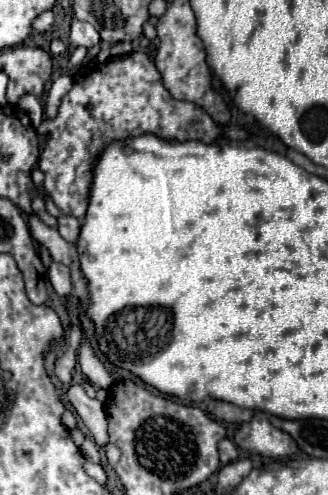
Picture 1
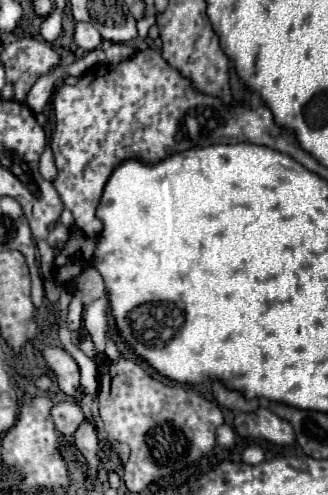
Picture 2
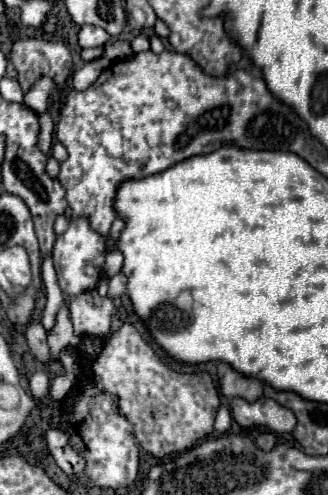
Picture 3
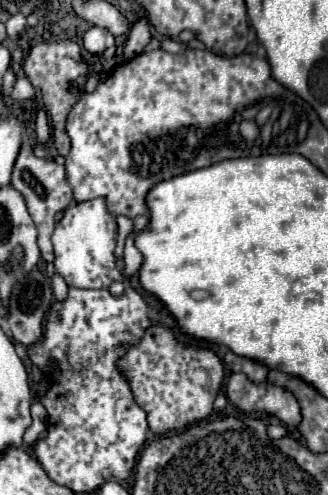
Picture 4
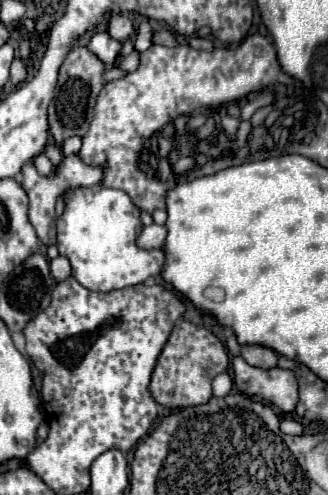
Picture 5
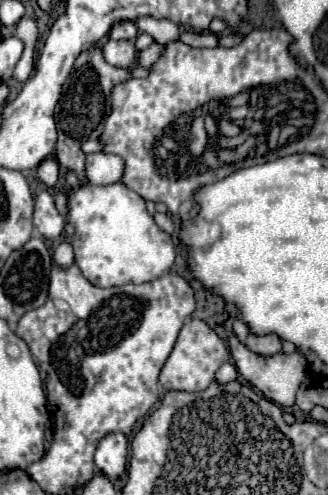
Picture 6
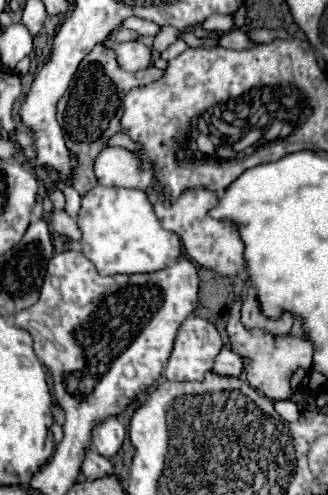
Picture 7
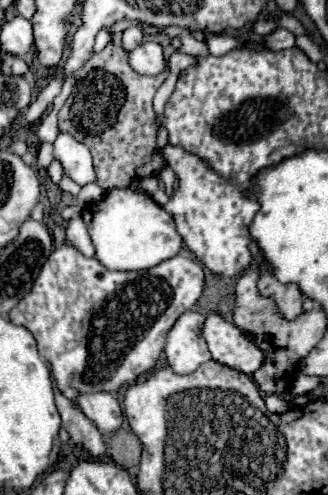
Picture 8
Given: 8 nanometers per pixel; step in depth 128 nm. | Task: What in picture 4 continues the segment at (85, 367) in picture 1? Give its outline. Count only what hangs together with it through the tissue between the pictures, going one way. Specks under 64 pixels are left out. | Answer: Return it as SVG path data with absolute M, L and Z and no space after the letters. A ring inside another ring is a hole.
M130 234L128 238L126 238L126 248L124 248L124 262L126 262L126 272L128 272L128 276L134 276L138 270L140 270L140 266L142 266L142 252L134 246L134 238L136 238L136 234Z

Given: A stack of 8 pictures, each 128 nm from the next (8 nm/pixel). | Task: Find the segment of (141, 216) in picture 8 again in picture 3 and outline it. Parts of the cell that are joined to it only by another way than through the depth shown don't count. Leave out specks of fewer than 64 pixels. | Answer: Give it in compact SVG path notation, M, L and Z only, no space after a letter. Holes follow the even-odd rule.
M72 216L68 230L56 236L52 260L54 260L54 268L56 268L58 282L60 282L64 296L78 296L80 292L86 292L98 286L102 268L106 262L106 238L98 234L96 230L92 230L90 218Z

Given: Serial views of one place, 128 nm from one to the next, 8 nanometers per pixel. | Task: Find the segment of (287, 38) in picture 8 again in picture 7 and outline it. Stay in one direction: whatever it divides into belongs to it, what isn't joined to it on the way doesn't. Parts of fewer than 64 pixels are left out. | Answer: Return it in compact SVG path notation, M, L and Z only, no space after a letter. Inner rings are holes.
M234 28L232 32L220 36L220 46L224 48L232 48L232 50L250 50L256 46L256 42L242 30Z

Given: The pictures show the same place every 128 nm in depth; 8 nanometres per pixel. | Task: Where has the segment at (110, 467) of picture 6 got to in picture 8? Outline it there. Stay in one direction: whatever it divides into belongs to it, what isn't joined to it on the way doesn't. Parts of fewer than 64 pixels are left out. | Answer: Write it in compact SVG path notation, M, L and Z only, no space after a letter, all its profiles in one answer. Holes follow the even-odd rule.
M84 392L76 396L76 404L84 408L84 414L110 436L122 424L122 410L118 400L110 392Z

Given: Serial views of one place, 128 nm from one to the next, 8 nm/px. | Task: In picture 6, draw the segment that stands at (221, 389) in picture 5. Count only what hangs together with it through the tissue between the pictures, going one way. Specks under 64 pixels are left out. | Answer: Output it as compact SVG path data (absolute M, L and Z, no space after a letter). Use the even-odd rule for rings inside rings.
M226 362L218 368L216 372L216 380L218 382L230 382L230 380L236 380L238 378L238 372L236 372L236 366L232 362Z

